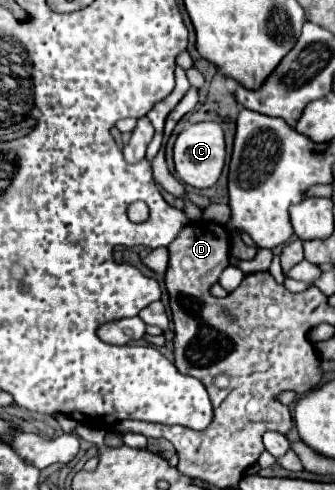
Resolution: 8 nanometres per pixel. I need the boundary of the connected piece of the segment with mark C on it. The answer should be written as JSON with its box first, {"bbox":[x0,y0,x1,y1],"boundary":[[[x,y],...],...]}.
{"bbox":[173,122,225,188],"boundary":[[[199,122],[187,126],[175,140],[173,162],[175,162],[175,174],[181,182],[193,188],[211,188],[219,180],[219,174],[225,164],[225,142],[221,126],[217,122]]]}

